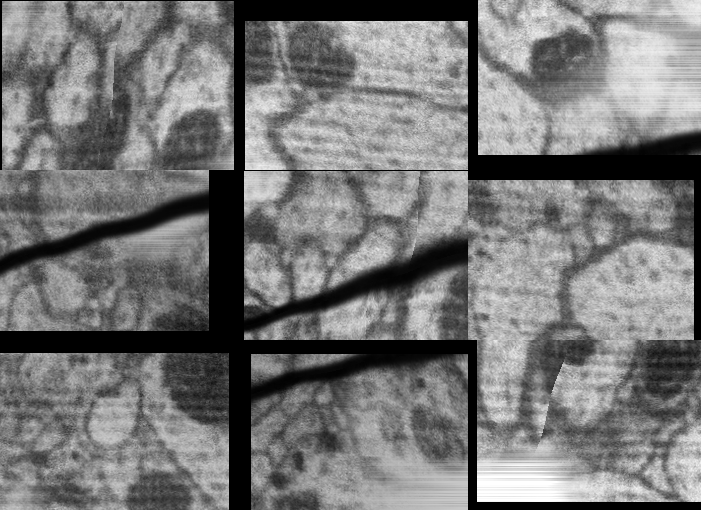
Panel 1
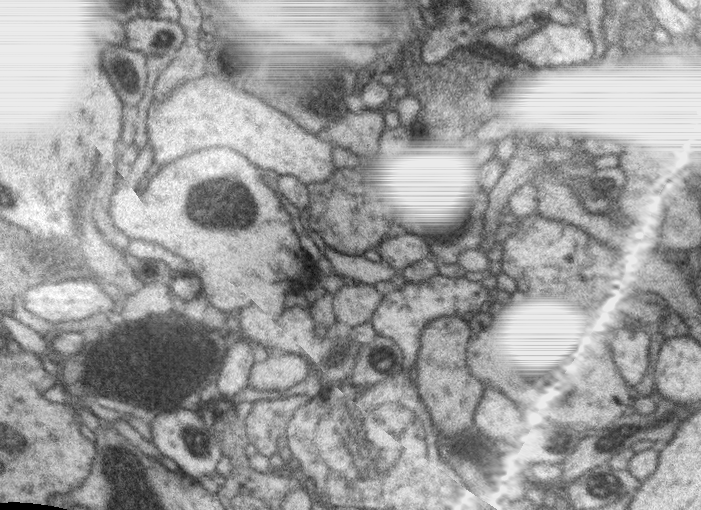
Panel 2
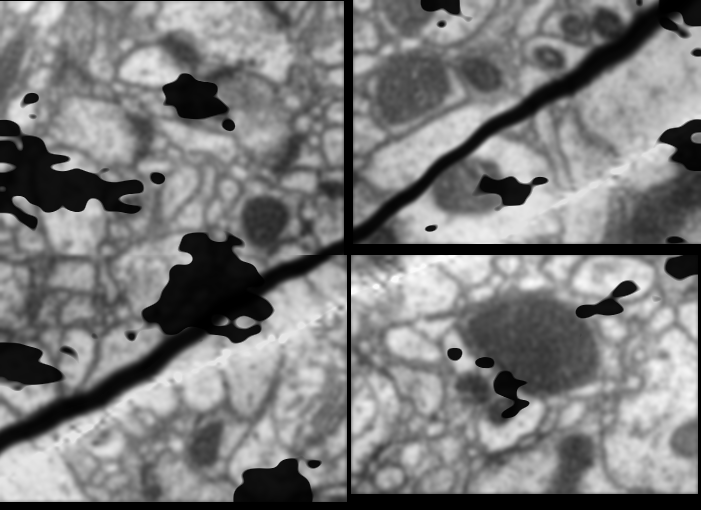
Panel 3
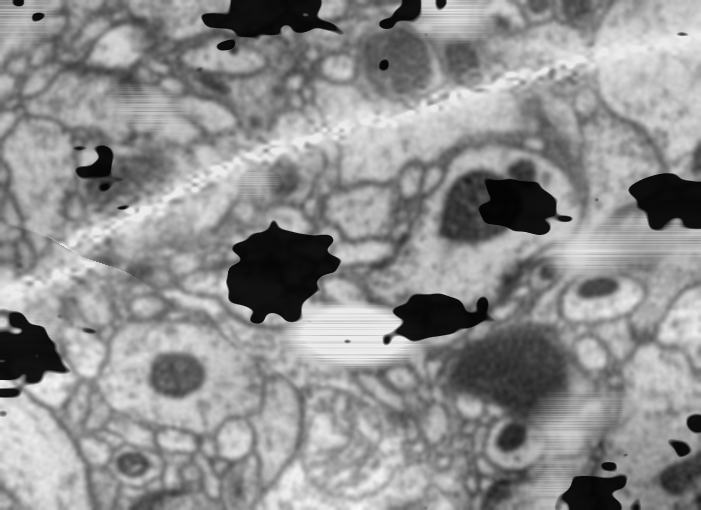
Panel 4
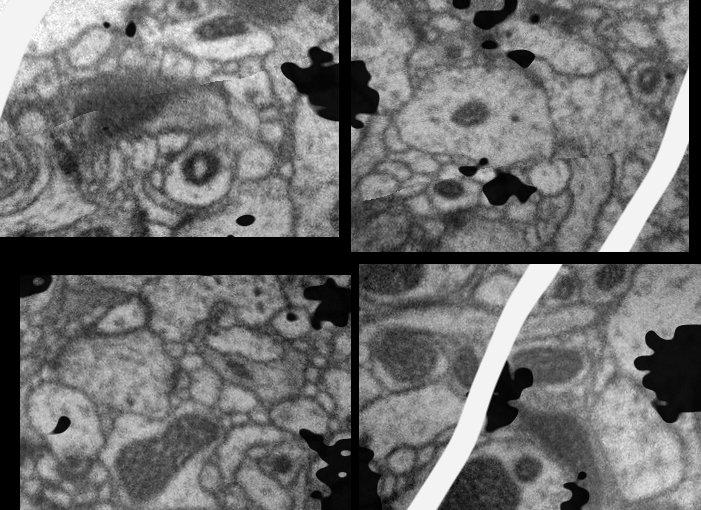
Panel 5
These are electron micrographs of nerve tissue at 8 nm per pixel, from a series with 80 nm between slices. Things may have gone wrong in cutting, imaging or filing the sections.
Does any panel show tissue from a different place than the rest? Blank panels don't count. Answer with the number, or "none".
1

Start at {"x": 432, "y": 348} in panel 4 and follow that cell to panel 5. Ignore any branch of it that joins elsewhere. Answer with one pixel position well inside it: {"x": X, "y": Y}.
{"x": 93, "y": 45}

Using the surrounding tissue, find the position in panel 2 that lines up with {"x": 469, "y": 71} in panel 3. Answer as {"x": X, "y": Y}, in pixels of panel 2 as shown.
{"x": 244, "y": 63}

